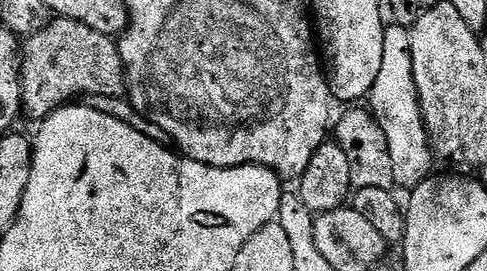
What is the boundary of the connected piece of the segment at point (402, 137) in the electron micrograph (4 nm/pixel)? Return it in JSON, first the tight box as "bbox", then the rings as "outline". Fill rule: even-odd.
{"bbox":[368,23,436,190],"outline":[[[391,23],[384,34],[384,60],[380,62],[380,74],[376,86],[368,97],[369,111],[373,112],[384,138],[388,138],[388,154],[392,154],[394,183],[400,189],[412,190],[421,180],[431,175],[436,157],[426,136],[422,111],[418,105],[418,91],[412,78],[410,58],[410,33],[400,25]]]}

